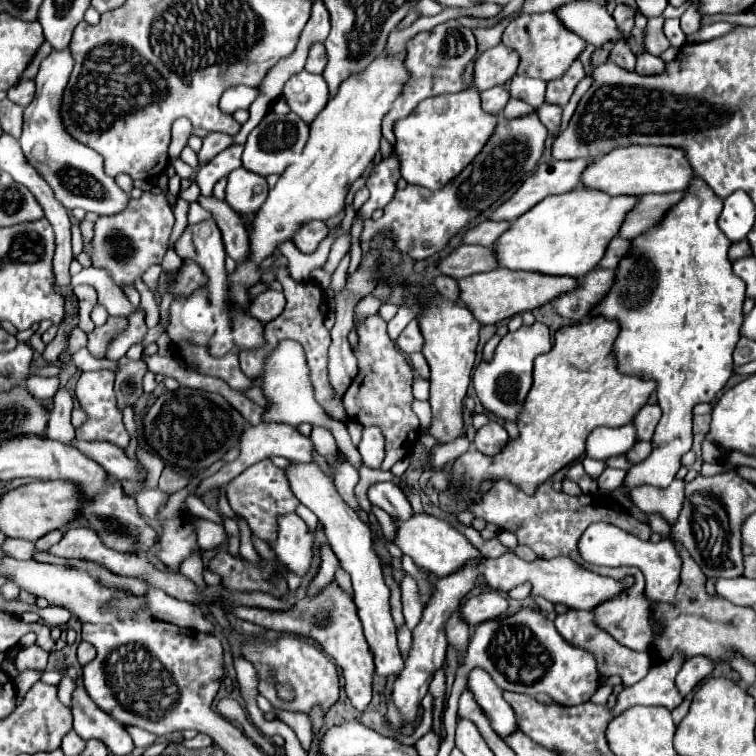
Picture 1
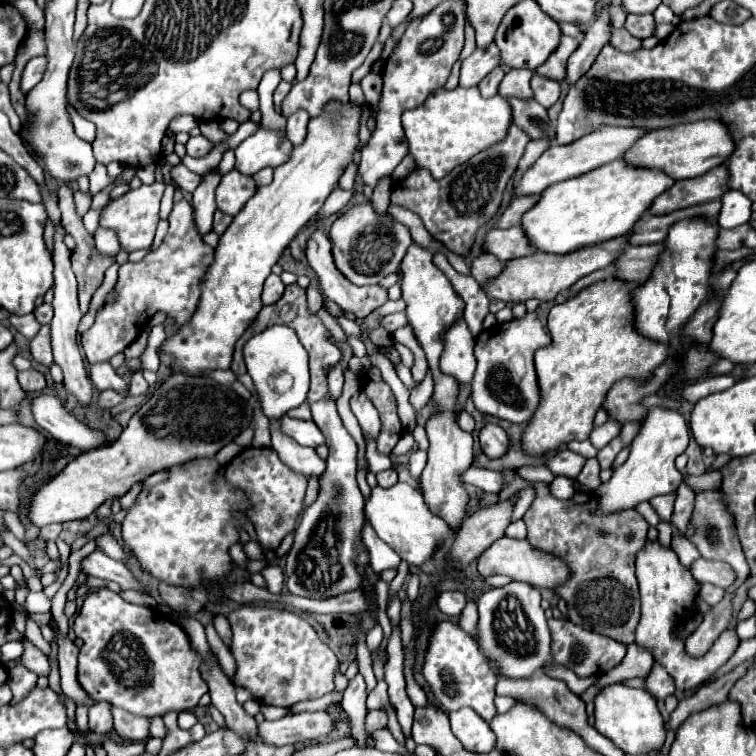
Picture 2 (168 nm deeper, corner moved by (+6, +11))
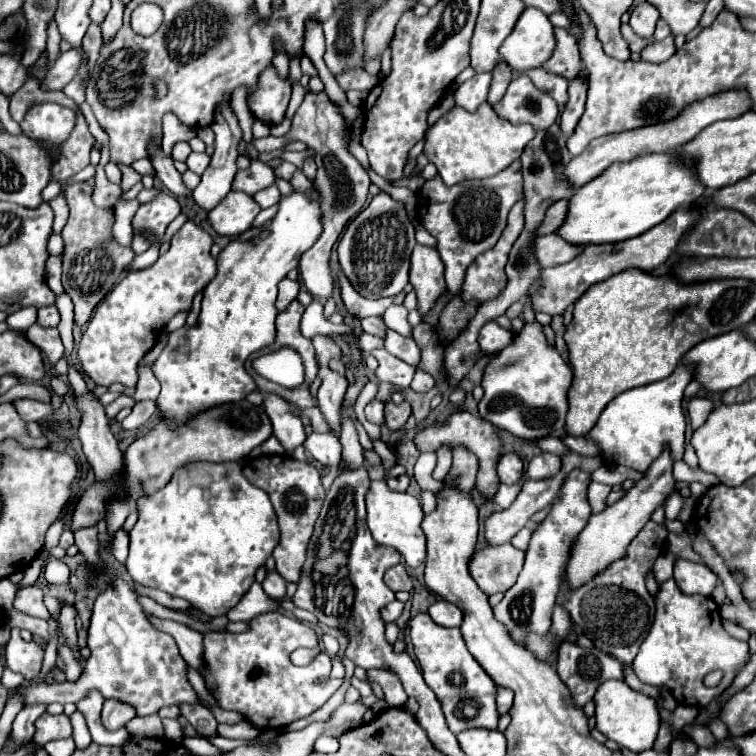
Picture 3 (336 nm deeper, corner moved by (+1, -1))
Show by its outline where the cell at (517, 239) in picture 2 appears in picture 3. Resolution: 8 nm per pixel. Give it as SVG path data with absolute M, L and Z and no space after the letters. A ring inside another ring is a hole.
M557 234L537 236L537 238L533 240L533 256L537 258L537 262L539 262L541 268L565 264L565 262L573 260L581 250L583 250L583 246L567 244L567 242L561 240Z

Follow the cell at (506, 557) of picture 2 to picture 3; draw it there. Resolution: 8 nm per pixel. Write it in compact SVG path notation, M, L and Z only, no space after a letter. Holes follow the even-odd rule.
M513 544L501 546L487 546L481 552L475 552L469 564L471 576L477 586L485 594L505 592L509 586L515 584L517 574L523 568L525 552L517 550Z

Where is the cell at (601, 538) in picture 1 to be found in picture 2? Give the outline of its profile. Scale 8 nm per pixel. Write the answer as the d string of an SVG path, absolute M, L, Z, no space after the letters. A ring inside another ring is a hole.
M646 542L646 546L636 556L636 578L640 584L640 600L642 600L642 618L636 628L636 644L640 648L646 648L652 652L654 660L666 668L666 672L674 678L676 690L686 692L694 690L702 680L710 678L722 664L728 662L728 658L736 652L740 638L734 630L734 634L720 634L718 640L712 644L712 648L700 656L692 658L686 654L684 640L678 638L678 626L682 620L696 614L694 598L700 590L700 584L692 578L688 568L684 568L678 562L678 556L672 552L672 548L664 548L658 542Z

